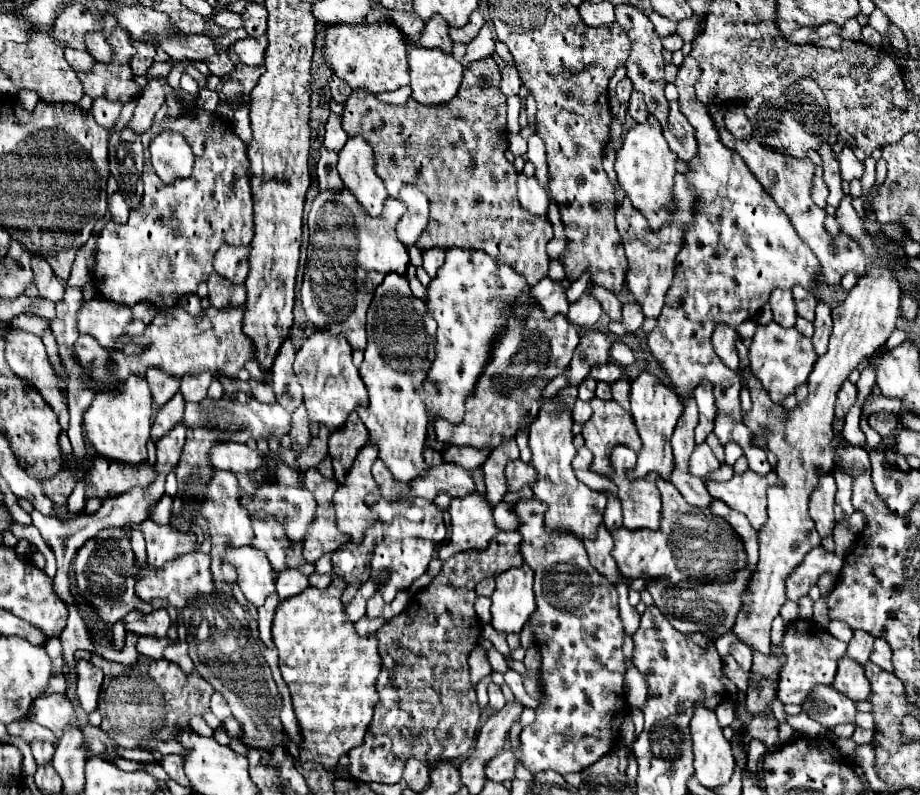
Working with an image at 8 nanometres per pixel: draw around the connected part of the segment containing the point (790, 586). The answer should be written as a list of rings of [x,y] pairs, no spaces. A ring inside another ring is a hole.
[[[816,547],[812,549],[804,561],[796,567],[796,571],[792,573],[792,577],[788,577],[786,583],[786,595],[790,601],[798,601],[800,597],[804,597],[810,587],[820,579],[822,573],[840,573],[844,565],[842,557],[836,557],[834,553],[828,553],[824,547]]]

